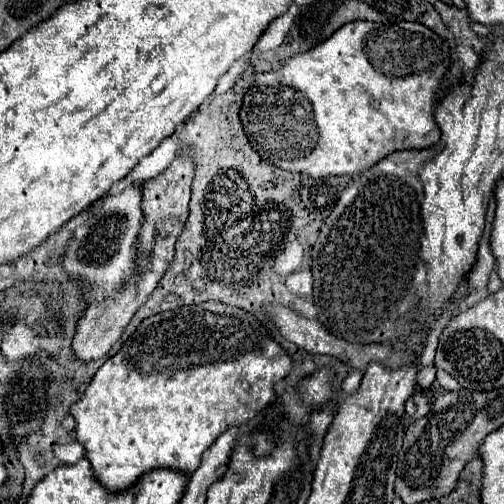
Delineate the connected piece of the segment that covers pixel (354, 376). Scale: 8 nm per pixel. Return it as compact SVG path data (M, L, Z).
M352 370L346 378L344 378L344 382L342 382L342 388L340 388L340 394L344 392L344 396L352 396L358 388L360 388L360 380L362 380L362 372L360 370Z

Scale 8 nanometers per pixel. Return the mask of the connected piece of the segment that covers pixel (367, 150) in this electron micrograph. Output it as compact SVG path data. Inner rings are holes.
M358 20L338 28L318 48L290 58L280 70L258 74L254 86L244 96L240 120L252 148L260 148L260 156L282 170L306 172L312 178L354 176L392 152L432 148L440 140L434 108L450 64L446 40L424 24L370 24Z

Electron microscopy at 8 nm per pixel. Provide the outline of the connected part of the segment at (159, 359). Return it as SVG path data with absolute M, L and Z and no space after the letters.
M208 300L204 304L198 306L184 306L178 310L170 310L170 312L162 312L162 314L154 314L146 320L142 320L142 324L136 328L136 332L124 342L124 346L120 348L118 354L114 354L112 358L108 358L98 372L94 374L92 382L88 384L84 396L72 404L70 412L76 418L76 438L78 442L84 446L86 450L86 458L90 460L94 474L98 478L98 482L102 486L106 486L108 490L122 490L128 488L130 484L134 484L144 472L152 470L152 468L176 468L176 470L184 470L188 474L192 474L202 458L202 452L206 448L210 448L214 444L214 440L230 426L242 426L242 424L250 424L252 420L256 420L266 406L270 406L276 400L276 392L274 392L274 384L284 380L288 376L288 372L292 370L292 358L290 354L266 332L264 324L252 316L250 312L236 308L236 306L228 306L222 302L214 302Z

